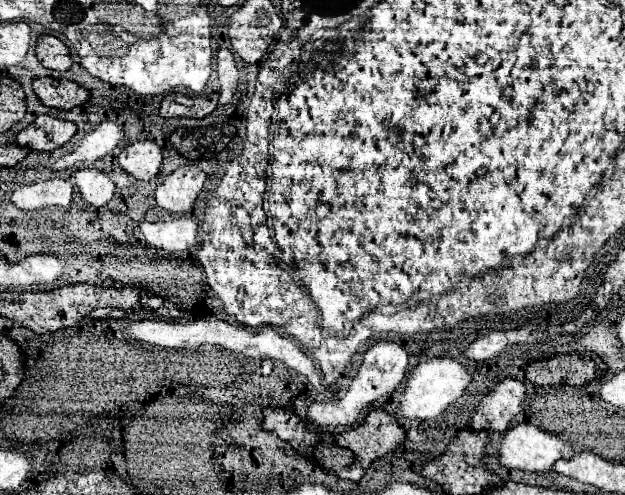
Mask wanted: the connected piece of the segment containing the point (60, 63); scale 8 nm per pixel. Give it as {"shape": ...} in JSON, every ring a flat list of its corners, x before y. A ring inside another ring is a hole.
{"shape":[[42,34,36,42,36,58,44,68,70,70,70,52,62,40,50,34]]}

